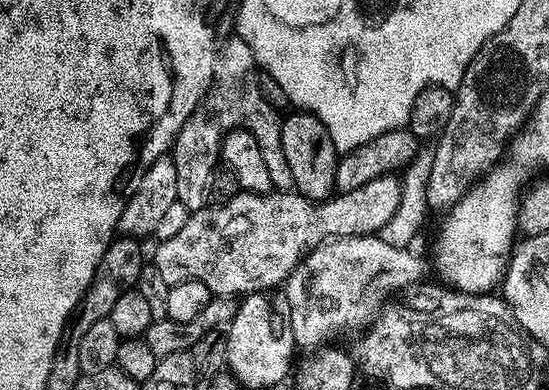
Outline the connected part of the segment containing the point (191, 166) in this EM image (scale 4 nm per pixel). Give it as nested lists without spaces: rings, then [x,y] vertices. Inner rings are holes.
[[[235,36],[223,39],[212,69],[212,83],[208,91],[194,108],[194,112],[182,124],[176,141],[170,147],[170,157],[174,170],[178,172],[177,202],[186,204],[189,212],[205,209],[206,191],[209,187],[210,168],[217,165],[220,157],[222,132],[219,126],[235,124],[239,129],[249,130],[262,148],[262,160],[266,160],[266,172],[270,172],[273,187],[280,192],[293,189],[290,164],[282,153],[281,115],[266,100],[260,90],[258,67],[250,48]],[[225,41],[225,42],[224,42]],[[227,122],[232,122],[228,123]],[[220,130],[220,131],[219,131]]]

